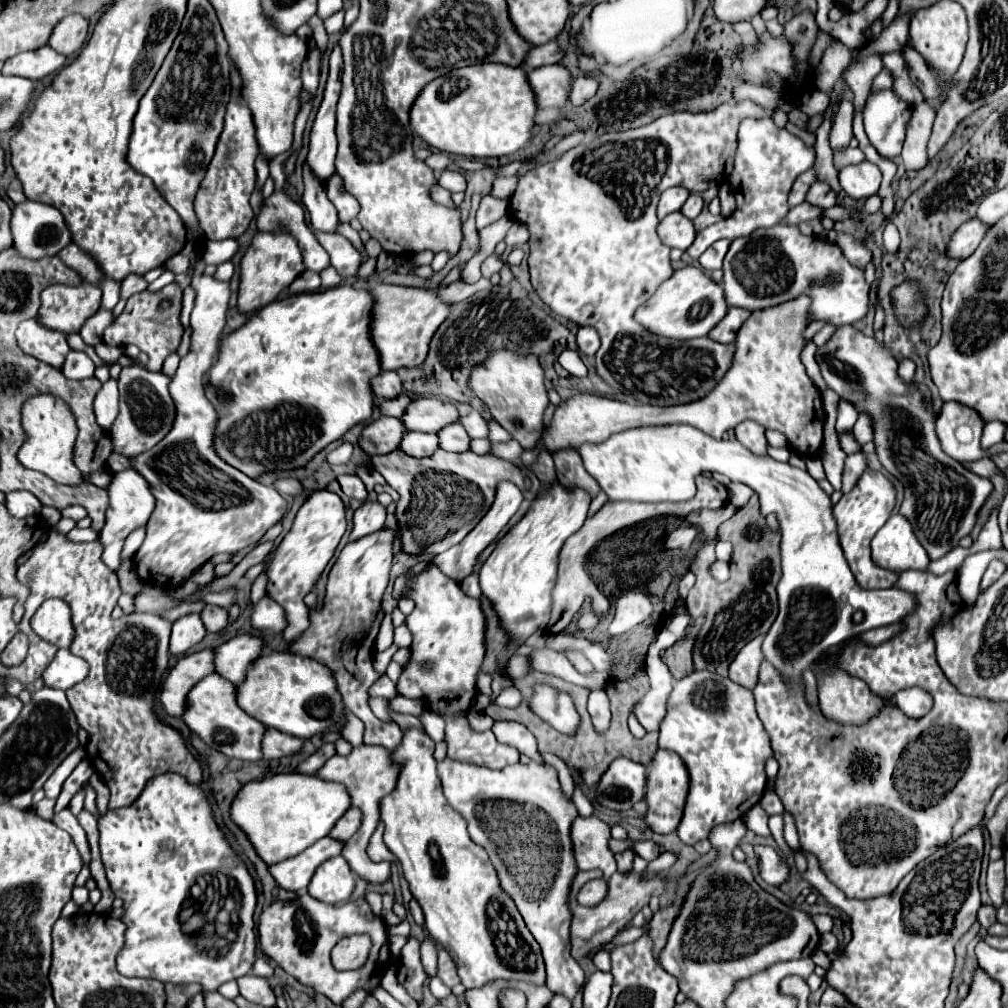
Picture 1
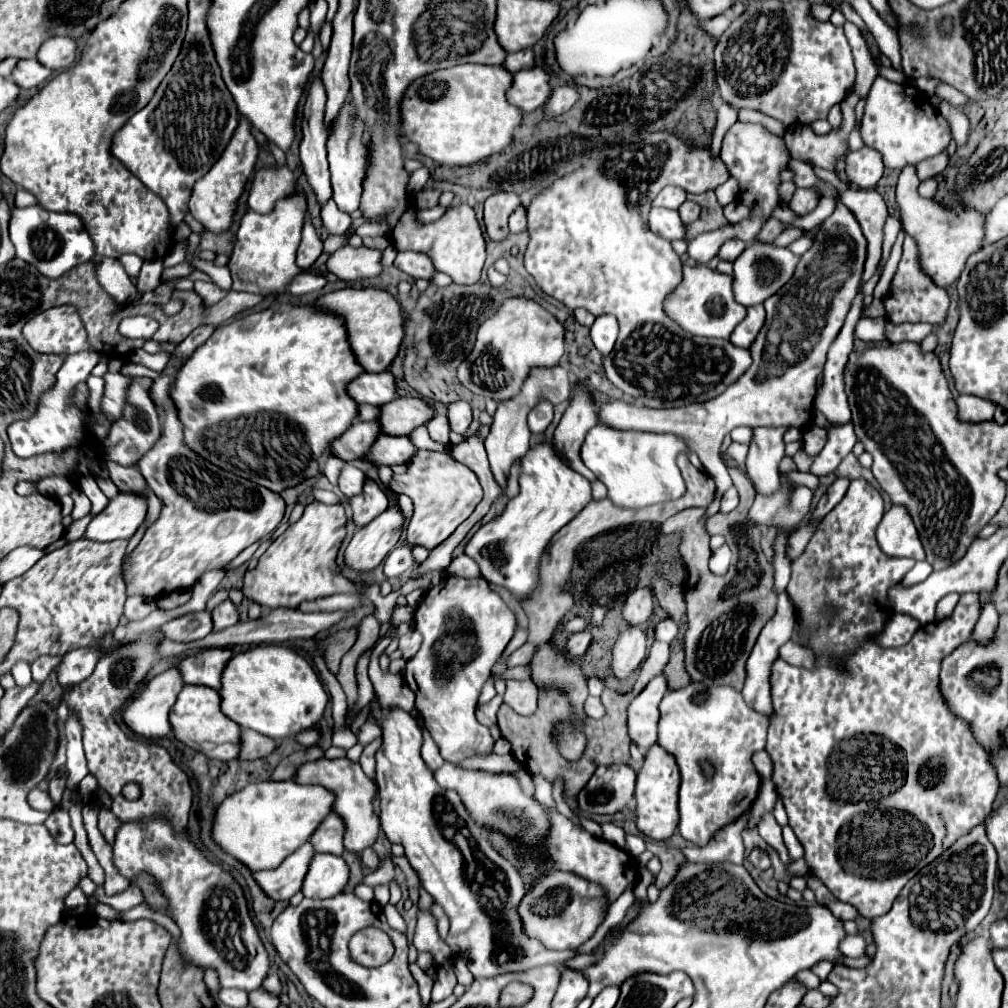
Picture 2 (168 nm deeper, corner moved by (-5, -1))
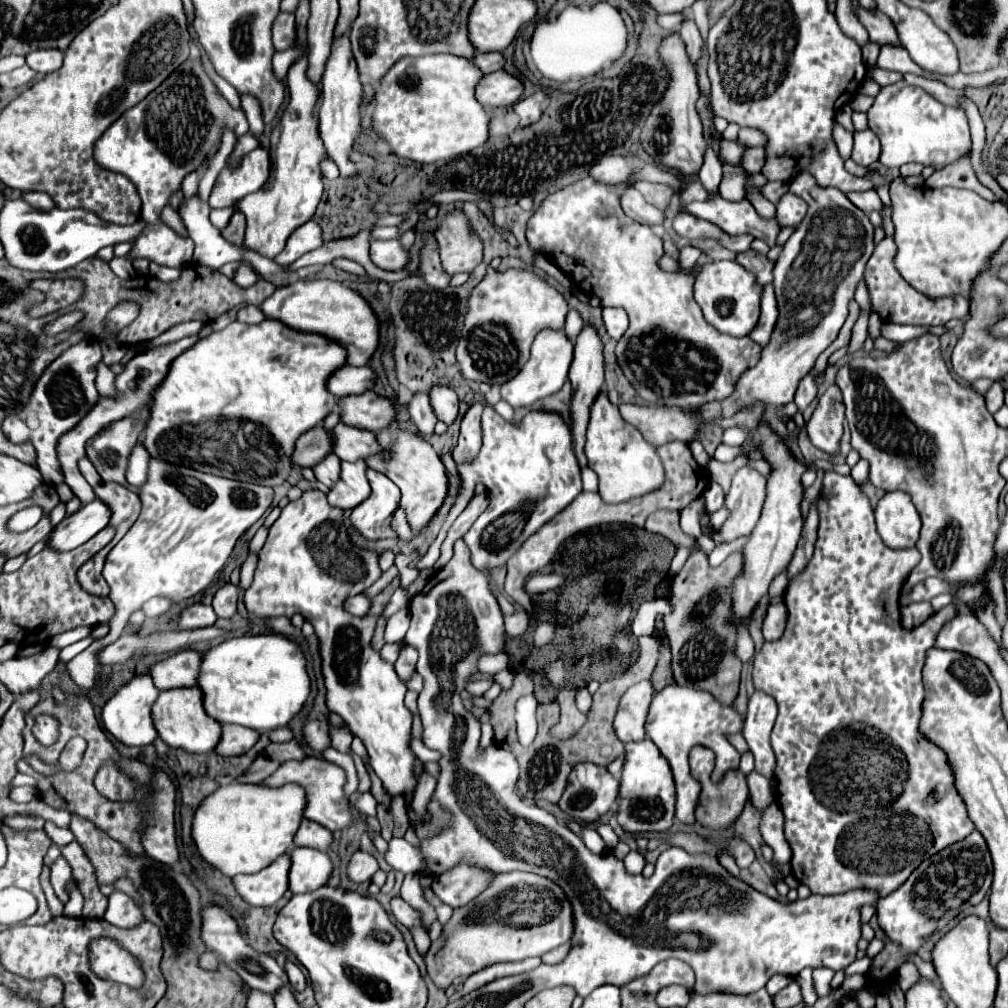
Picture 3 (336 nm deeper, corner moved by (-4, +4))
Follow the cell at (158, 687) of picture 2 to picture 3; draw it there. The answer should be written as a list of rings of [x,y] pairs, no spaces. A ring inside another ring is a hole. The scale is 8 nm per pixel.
[[[150,673],[136,675],[130,683],[120,687],[116,691],[116,695],[104,705],[104,709],[102,709],[102,725],[104,725],[104,729],[124,745],[132,745],[132,747],[150,745],[158,737],[158,731],[156,731],[154,719],[152,719],[152,705],[156,703],[158,695],[160,695],[160,691],[154,685]]]

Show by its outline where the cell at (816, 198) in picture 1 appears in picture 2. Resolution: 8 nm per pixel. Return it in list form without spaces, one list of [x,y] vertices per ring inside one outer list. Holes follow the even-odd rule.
[[[799,188],[799,190],[795,190],[795,194],[793,194],[791,202],[789,202],[789,208],[797,216],[805,216],[805,214],[809,214],[817,206],[817,202],[819,202],[819,194],[815,190]]]

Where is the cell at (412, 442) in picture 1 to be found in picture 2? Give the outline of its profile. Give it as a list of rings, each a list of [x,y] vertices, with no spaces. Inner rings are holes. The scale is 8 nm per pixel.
[[[379,434],[379,438],[375,438],[375,446],[371,446],[371,450],[367,450],[367,456],[363,456],[363,458],[379,468],[379,466],[403,464],[415,452],[417,452],[417,448],[411,444],[409,438]]]

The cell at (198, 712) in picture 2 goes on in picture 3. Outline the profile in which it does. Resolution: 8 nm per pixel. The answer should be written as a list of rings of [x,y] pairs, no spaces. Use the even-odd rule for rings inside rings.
[[[180,687],[162,691],[158,701],[154,703],[154,725],[158,735],[176,749],[184,749],[188,753],[212,753],[222,737],[222,725],[214,721],[204,709],[204,695],[200,687]]]

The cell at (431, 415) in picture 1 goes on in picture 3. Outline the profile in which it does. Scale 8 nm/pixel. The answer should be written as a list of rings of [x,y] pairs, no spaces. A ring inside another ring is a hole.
[[[374,391],[364,395],[346,397],[342,405],[342,423],[368,431],[382,431],[396,421],[396,403],[392,399],[380,397]]]

